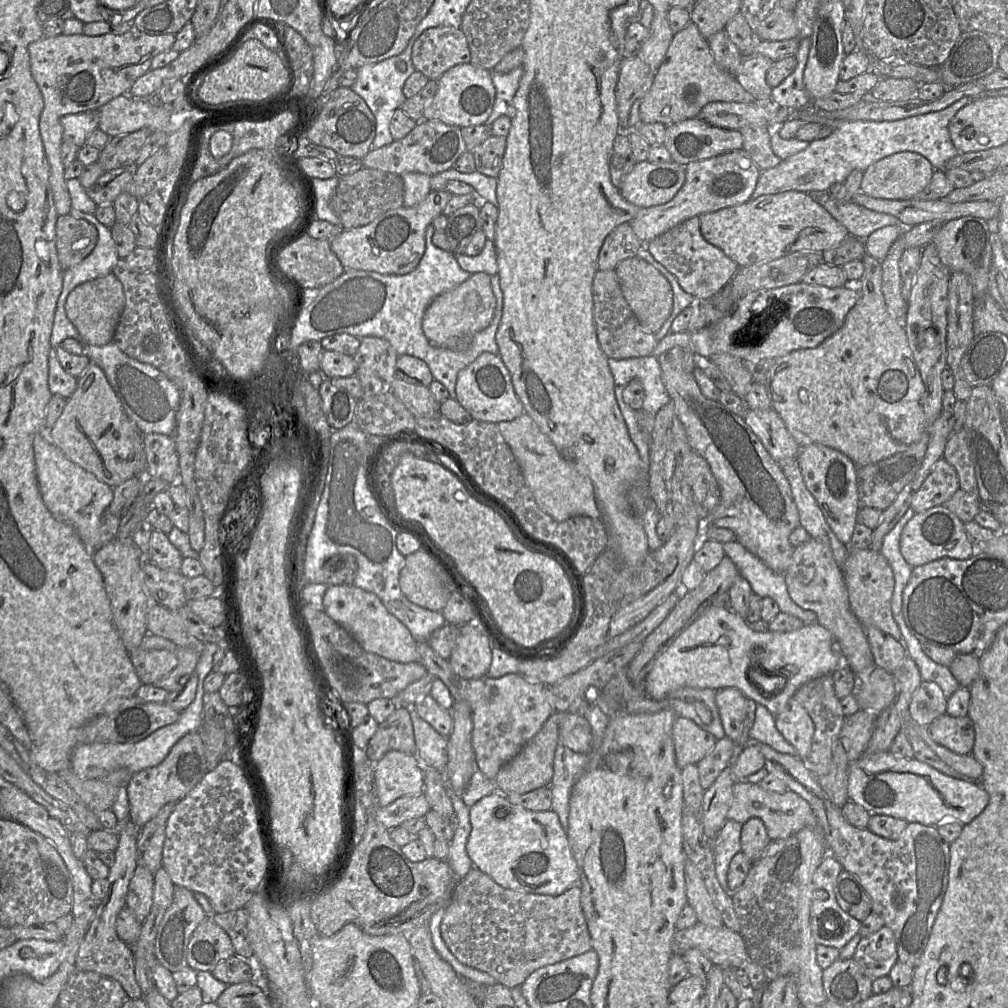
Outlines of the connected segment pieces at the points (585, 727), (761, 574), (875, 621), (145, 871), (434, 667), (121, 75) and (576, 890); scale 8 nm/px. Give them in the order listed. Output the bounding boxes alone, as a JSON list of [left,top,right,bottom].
[[559,713,593,753],[722,541,818,624],[842,548,904,646],[126,865,154,923],[417,641,554,780],[29,29,174,215],[440,867,592,989]]

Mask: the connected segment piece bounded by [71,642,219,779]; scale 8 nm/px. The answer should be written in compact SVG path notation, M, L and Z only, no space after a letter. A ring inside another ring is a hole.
M206 642L205 648L200 655L195 668L198 674L198 684L196 696L193 702L180 713L176 722L163 726L145 739L134 743L118 742L95 742L77 743L71 753L71 768L81 778L98 779L104 777L118 769L126 768L133 773L142 769L157 766L169 754L172 747L186 734L198 732L202 722L204 681L206 676L213 670L213 657L219 645L214 642Z

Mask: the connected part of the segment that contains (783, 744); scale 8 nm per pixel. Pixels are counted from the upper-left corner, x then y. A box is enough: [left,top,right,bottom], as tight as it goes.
[749,704,798,756]

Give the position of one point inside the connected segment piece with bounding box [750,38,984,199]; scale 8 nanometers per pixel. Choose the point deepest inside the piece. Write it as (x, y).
(815, 166)

